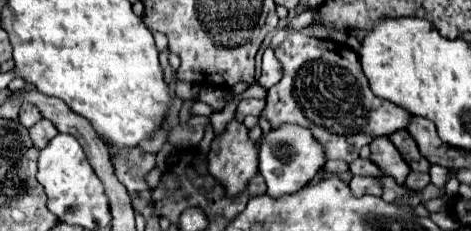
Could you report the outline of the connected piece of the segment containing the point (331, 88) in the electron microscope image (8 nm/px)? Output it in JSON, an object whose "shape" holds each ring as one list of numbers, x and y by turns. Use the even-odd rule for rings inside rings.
{"shape":[[291,33,275,49,275,55,283,63,283,79,269,89,263,115,271,121,271,127,297,123,315,131,319,143,327,147,327,159,343,159,351,163,371,139,407,129,413,115,387,99,373,95,369,81,361,71,357,53,345,43]]}

